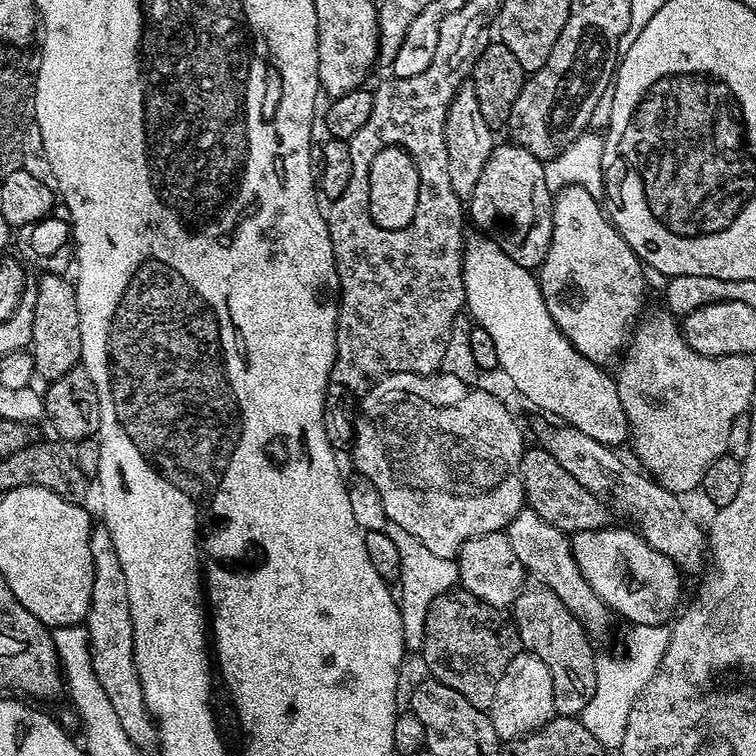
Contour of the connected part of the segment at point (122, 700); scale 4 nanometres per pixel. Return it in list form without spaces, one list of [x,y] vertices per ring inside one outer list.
[[[102,526],[93,527],[90,534],[90,554],[94,558],[94,590],[88,611],[86,627],[90,654],[94,662],[94,672],[102,682],[102,688],[110,697],[110,706],[122,721],[122,730],[141,750],[155,749],[158,744],[158,729],[148,712],[146,698],[142,692],[142,682],[136,669],[134,656],[134,626],[130,622],[130,593],[126,590],[126,574],[110,534]]]

